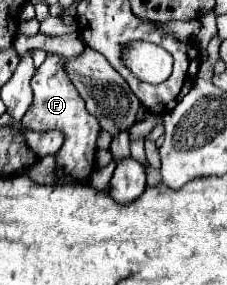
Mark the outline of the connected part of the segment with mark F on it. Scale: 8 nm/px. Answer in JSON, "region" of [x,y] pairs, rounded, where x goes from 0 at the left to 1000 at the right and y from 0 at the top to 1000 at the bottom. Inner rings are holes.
{"region":[[[211,186],[203,214],[159,242],[141,270],[150,354],[123,396],[97,418],[97,446],[115,460],[264,460],[282,474],[282,509],[238,544],[247,551],[247,600],[238,600],[238,649],[308,649],[308,642],[370,642],[414,600],[414,551],[423,551],[423,495],[441,474],[441,439],[370,375],[370,347],[335,319],[308,263],[291,256],[291,214],[264,193]]]}

